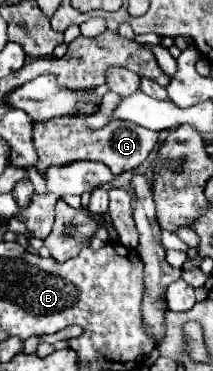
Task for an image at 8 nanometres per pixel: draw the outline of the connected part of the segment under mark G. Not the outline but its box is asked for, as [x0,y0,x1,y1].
[34,115,158,175]

